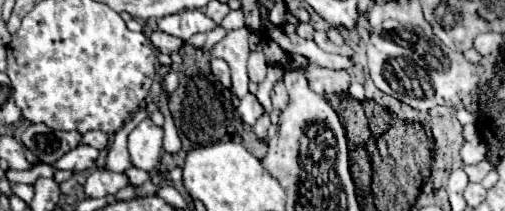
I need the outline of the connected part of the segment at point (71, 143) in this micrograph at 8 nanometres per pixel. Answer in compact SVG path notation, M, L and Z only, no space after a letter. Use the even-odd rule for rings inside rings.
M31 124L23 134L21 142L31 150L41 162L57 162L65 152L81 144L79 132L57 132L45 124Z

